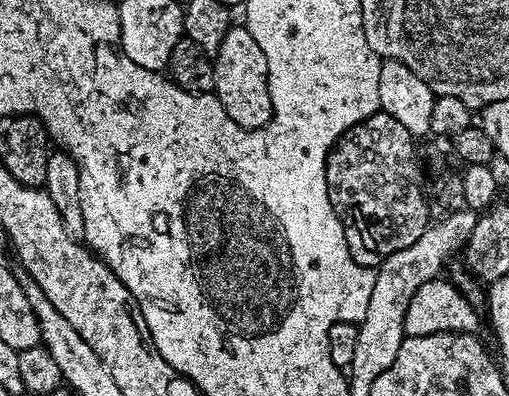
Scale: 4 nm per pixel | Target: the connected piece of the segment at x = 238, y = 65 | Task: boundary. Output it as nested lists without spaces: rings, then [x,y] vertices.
[[[244,25],[230,26],[212,60],[215,73],[213,91],[223,105],[227,117],[231,117],[235,125],[248,131],[258,131],[268,125],[273,106],[269,92],[267,57],[263,57],[263,49],[259,49],[259,41],[251,37],[249,28]]]

